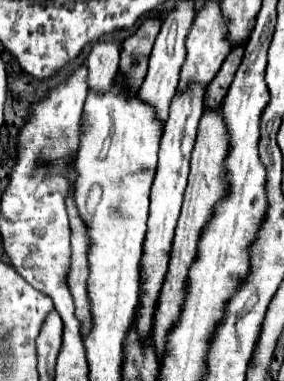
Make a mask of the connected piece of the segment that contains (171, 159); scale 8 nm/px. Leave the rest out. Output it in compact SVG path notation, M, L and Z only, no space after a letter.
M190 85L186 93L176 93L172 103L170 103L170 117L164 127L162 139L160 139L160 153L158 153L158 171L154 177L152 193L150 193L150 219L148 219L148 231L144 239L144 255L142 255L142 277L140 277L140 303L142 309L138 313L138 333L146 335L152 327L152 317L154 317L154 305L158 301L166 271L168 271L168 259L170 259L170 247L174 239L174 227L178 221L178 211L182 209L182 199L184 199L184 189L188 181L188 171L190 171L190 153L196 141L196 131L198 131L198 121L202 115L202 101L204 101L206 89L198 85Z

